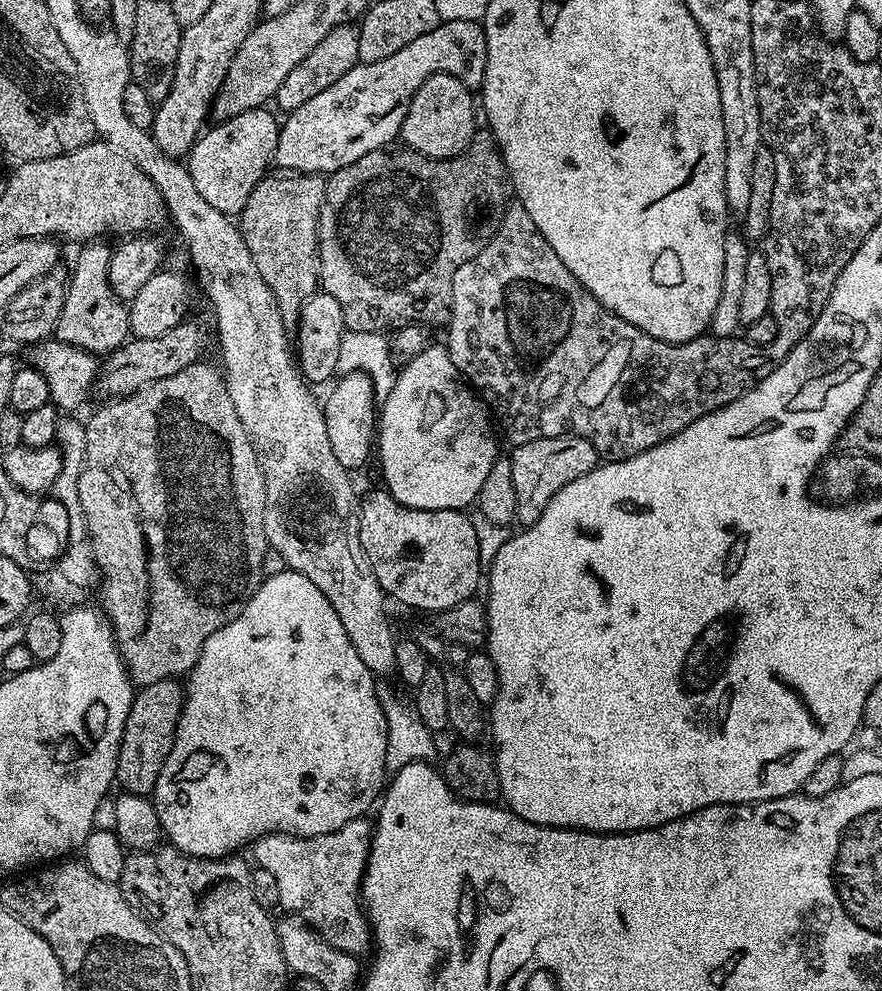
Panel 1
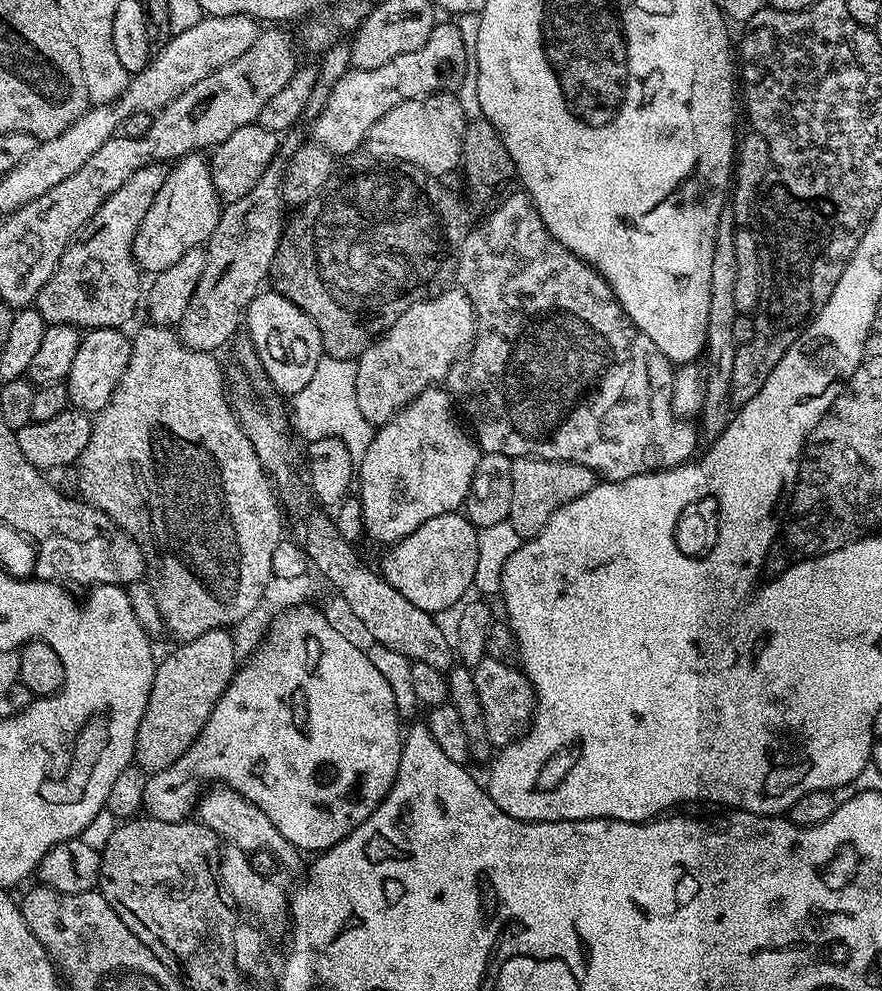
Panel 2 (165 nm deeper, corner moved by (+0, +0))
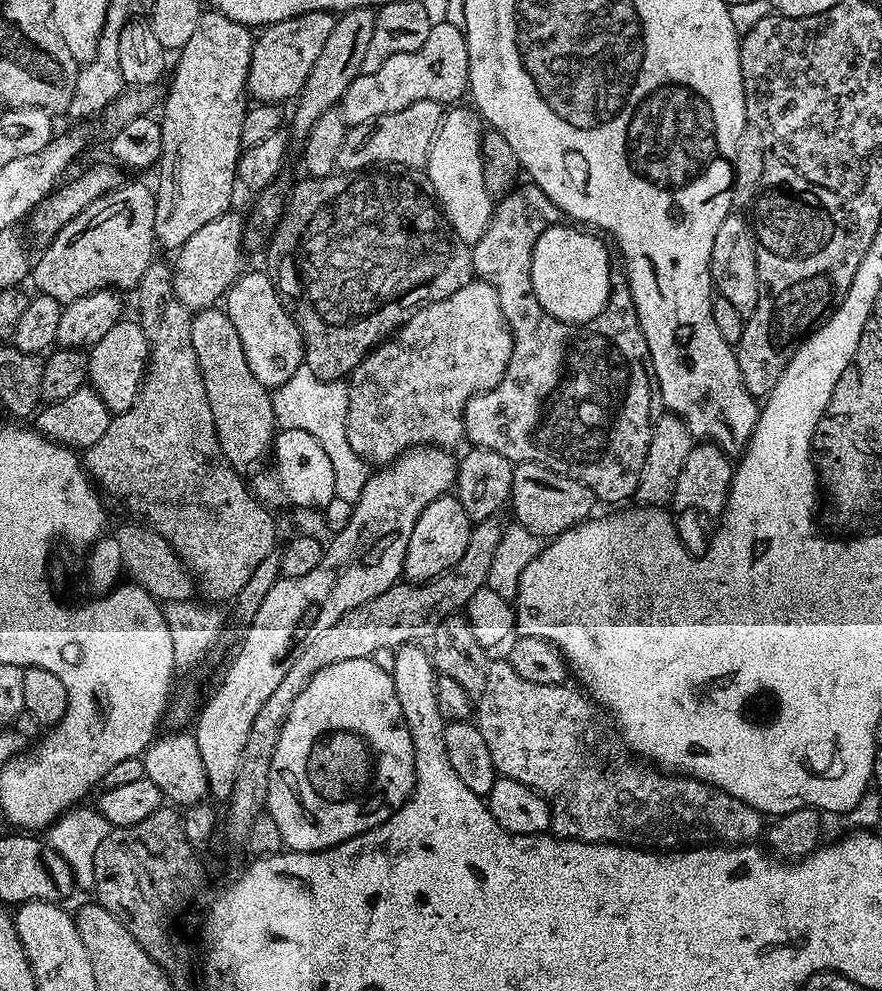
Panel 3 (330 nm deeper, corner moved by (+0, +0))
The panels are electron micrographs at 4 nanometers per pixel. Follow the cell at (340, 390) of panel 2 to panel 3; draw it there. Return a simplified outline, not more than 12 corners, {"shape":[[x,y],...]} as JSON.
{"shape":[[306,366],[272,392],[280,428],[326,450],[338,498],[355,504],[370,466],[346,434],[348,386]]}

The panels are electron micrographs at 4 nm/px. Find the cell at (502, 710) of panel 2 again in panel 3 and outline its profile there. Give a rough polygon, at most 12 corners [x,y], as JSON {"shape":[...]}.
{"shape":[[493,659],[474,722],[551,835],[761,839],[761,813],[604,733],[567,683]]}

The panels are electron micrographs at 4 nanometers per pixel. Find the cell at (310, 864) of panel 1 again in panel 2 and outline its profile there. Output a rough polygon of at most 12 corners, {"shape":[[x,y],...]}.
{"shape":[[227,786],[199,797],[199,823],[249,854],[292,868],[301,853]]}

